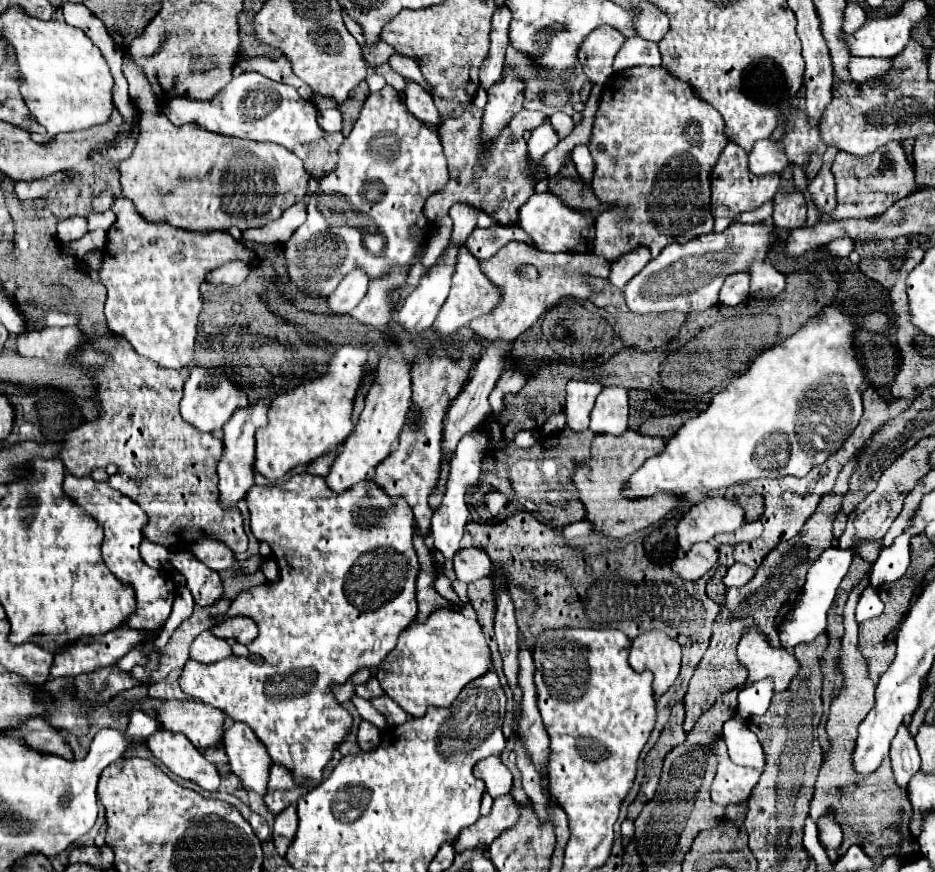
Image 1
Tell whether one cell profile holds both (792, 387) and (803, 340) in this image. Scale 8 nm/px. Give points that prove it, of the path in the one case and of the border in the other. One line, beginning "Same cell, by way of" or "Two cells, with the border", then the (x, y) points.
Same cell, by way of (796, 364)

